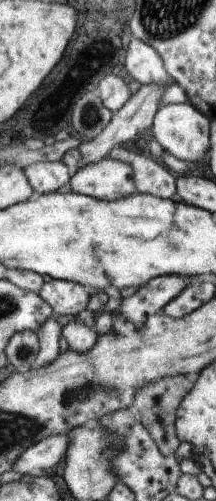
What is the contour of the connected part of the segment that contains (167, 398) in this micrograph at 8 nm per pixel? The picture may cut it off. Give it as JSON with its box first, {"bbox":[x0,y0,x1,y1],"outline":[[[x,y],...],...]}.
{"bbox":[132,374,196,460],"outline":[[[178,374],[177,376],[164,376],[148,386],[142,386],[136,396],[134,396],[134,402],[132,402],[132,410],[148,433],[158,449],[164,456],[176,456],[179,460],[180,457],[176,455],[176,450],[180,446],[181,442],[176,436],[176,428],[174,428],[174,420],[176,419],[176,410],[182,402],[182,398],[186,394],[190,393],[190,388],[194,386],[194,378],[196,376],[186,376]]]}

